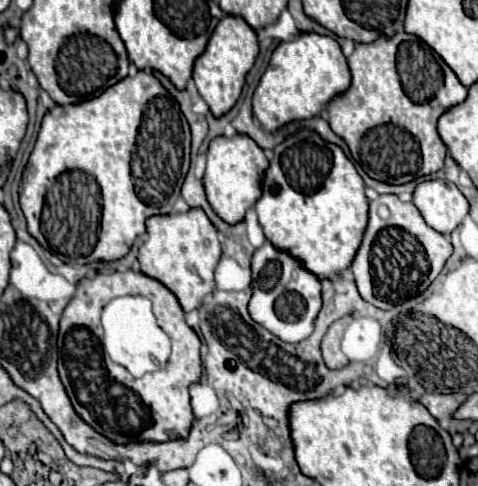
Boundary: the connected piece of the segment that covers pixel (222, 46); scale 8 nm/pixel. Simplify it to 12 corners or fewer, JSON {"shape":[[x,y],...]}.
{"shape":[[225,16],[195,86],[215,118],[237,104],[259,54],[243,18]]}

